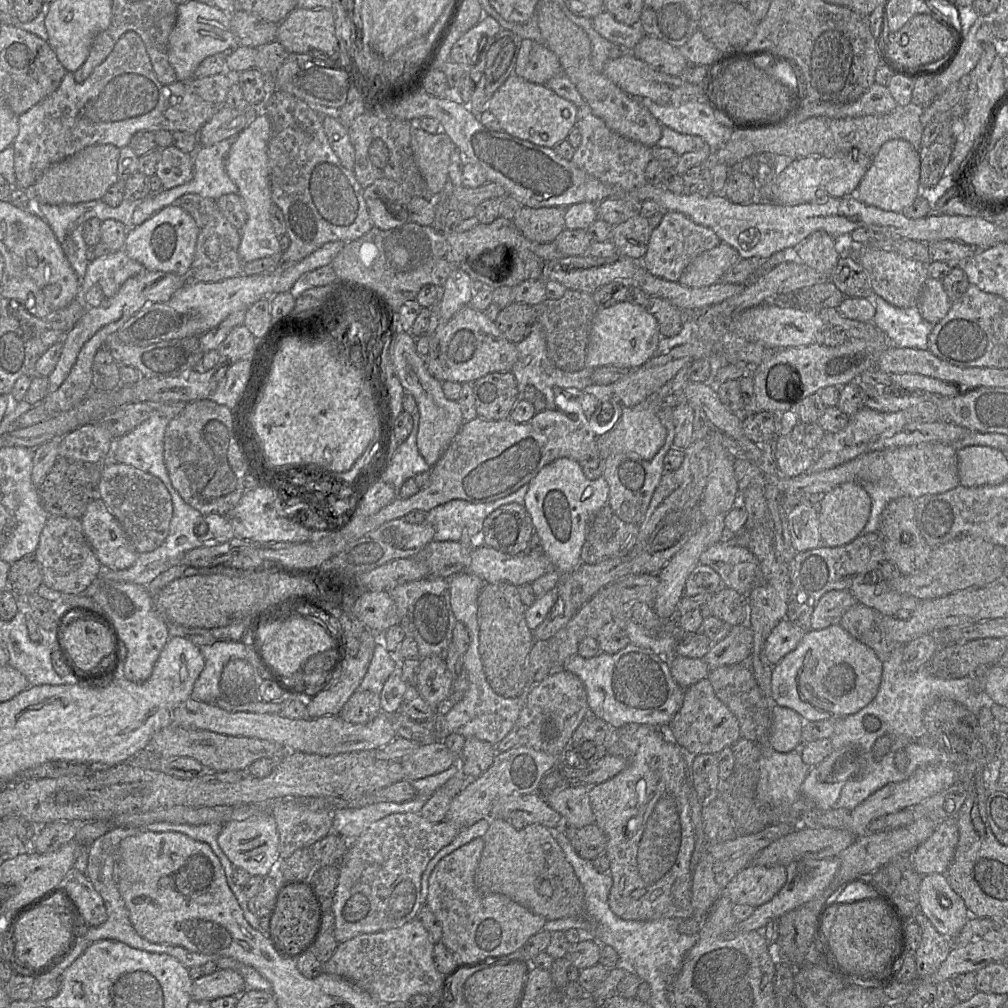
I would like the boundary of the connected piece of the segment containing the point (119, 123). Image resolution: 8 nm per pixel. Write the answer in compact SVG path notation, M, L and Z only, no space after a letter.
M133 31L126 32L117 41L108 57L85 81L78 83L74 78L74 72L66 72L55 91L18 116L19 132L12 144L16 175L15 188L30 190L52 164L69 158L88 146L112 144L121 149L126 147L133 135L139 131L168 130L198 133L219 107L191 92L185 82L177 80L169 85L160 83L142 39Z

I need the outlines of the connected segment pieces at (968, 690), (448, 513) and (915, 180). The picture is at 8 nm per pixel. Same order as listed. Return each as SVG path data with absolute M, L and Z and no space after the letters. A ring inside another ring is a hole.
M905 645L895 646L889 660L883 663L882 681L872 702L855 714L835 720L834 732L829 738L833 748L855 746L864 757L862 773L844 784L835 808L853 810L870 795L890 783L906 780L922 766L949 764L946 753L931 739L923 721L925 710L935 701L941 698L951 699L977 716L982 707L990 705L990 698L984 691L983 671L982 676L971 675L956 679L936 677L927 667L907 673L903 665L904 648ZM899 751L904 751L908 756L905 771L899 771L894 763Z
M523 485L516 492L493 502L471 503L454 499L435 507L426 516L426 521L435 528L434 541L459 542L463 528L467 528L469 537L482 534L483 523L488 515L509 503L524 505L527 491L528 485Z
M889 140L882 145L858 186L858 200L885 211L902 213L921 194L920 153L907 141Z

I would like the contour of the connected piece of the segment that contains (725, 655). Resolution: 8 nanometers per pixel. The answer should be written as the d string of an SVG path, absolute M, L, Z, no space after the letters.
M748 625L733 626L721 641L713 643L703 657L710 669L746 663L753 650L753 632Z

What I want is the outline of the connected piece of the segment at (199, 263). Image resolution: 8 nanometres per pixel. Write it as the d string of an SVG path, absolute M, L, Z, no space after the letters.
M189 193L176 200L174 204L188 212L199 228L190 270L191 279L200 282L219 282L242 274L243 262L238 254L240 232L222 214L216 200Z

